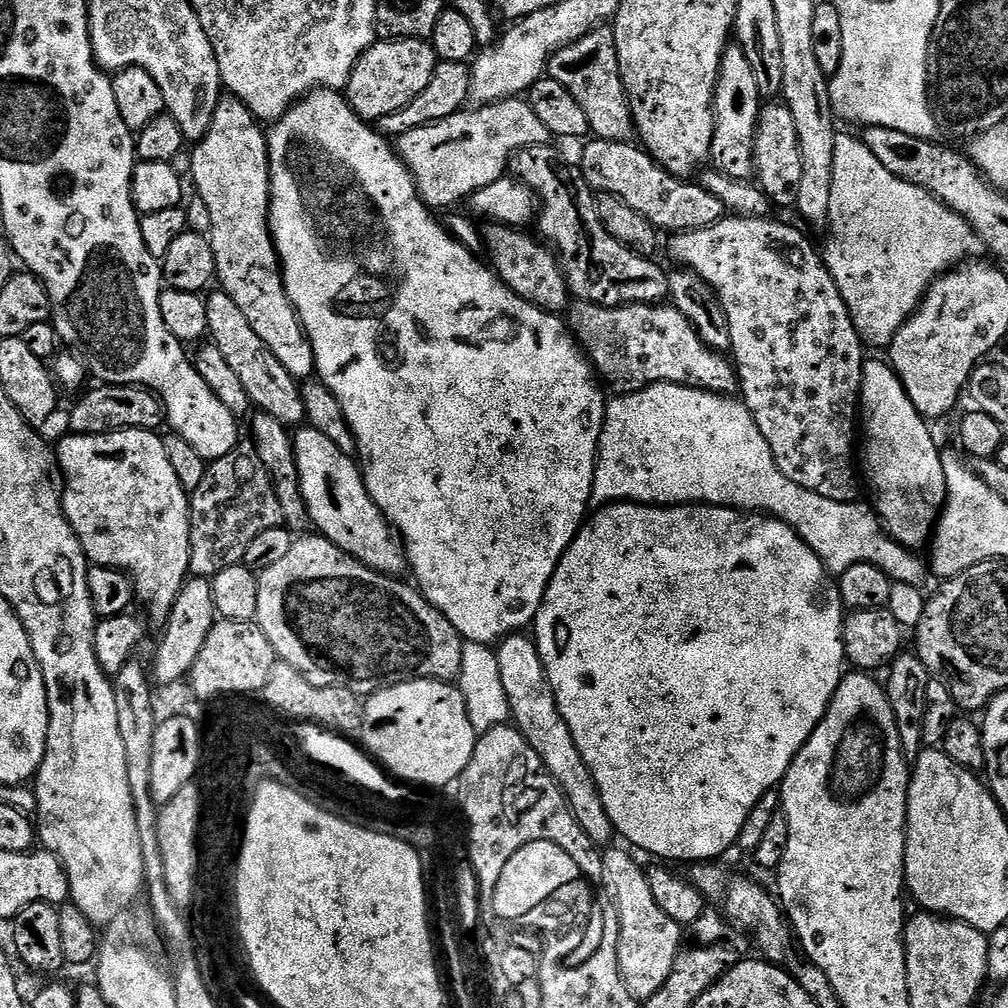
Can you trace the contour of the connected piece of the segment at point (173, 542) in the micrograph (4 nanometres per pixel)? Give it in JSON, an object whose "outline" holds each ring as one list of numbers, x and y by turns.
{"outline":[[131,428,121,432,108,432,97,436,78,436,75,434,65,435,65,440,60,445,55,445,54,460,58,465,58,472,64,475,62,483,62,499,64,502,64,516,72,523,72,528,76,531,76,536,80,539,80,545,84,547,84,554,92,564,101,564,107,568,118,568,122,572,127,572,136,585,137,597,148,607,147,619,158,626,167,624,174,602,178,594,184,588,185,580,190,576,190,558,192,557,192,547,190,546,190,496,184,491,182,482,178,482,178,474,174,474,174,466,170,466,170,458,166,458,166,446,163,439,155,431,147,432,141,428]]}

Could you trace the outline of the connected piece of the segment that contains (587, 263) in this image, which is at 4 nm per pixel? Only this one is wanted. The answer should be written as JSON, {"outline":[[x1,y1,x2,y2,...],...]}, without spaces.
{"outline":[[540,144,537,148,523,148,517,152,511,165,511,171,519,179,523,180,529,188,532,188,542,201,542,207,538,213,540,220,540,232,549,240,547,243,554,249,558,257,558,263,568,281,568,290,573,297,583,298,590,304,601,304,607,308,621,308,624,304,660,304,663,297,667,297,669,273,663,272,655,263,655,259,640,256,634,250,622,246,602,226,598,206,596,205,597,193,586,182,586,178,580,173,579,167,560,157,560,152,548,144]]}

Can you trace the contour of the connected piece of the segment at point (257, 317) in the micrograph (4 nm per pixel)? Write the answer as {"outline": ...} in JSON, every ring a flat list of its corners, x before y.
{"outline":[[235,98,221,99,218,110,214,114,214,122,207,135,193,148,192,171,190,180,196,183,195,195,206,202,210,209,210,219,214,226,210,233,214,262,216,263,215,279,220,280,219,287,246,314,246,322,254,326,254,334,274,350,274,358,286,366,289,374,297,382,303,382,316,372,316,355,304,325,300,323,300,315,288,297,288,290,284,280,284,269,280,263,280,256,276,253,276,241,273,239,270,213,272,210,272,165,268,156,268,137,261,121,257,120,247,106]]}

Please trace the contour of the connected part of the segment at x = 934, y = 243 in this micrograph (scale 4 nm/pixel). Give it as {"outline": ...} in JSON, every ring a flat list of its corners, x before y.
{"outline":[[840,138,836,141,836,150,834,152,834,186,832,187,832,194,830,196,830,212,830,229,832,228,832,236,836,239,836,244,830,245,828,252,826,251,826,263,832,272,832,277,842,294,842,298,846,302,846,306,850,310,852,320,856,324,856,329,858,329,861,337,871,347,873,344,874,347,882,347,881,349,883,349,885,346,891,345,892,340,899,334,900,328,912,317,912,313,919,308,921,300,924,299,924,296,936,282,937,278,945,272,951,271,954,267,965,263,969,258,979,257,976,255,981,250,982,252,984,250,984,243,981,237,977,235,965,218,952,208,946,207,941,200,937,199,936,196,930,194,924,188,918,187,914,183,908,183,904,179,891,174,890,170,886,170,882,166,882,162,878,162,878,158,874,158,874,154,870,154,870,150,864,145,863,139,860,138,856,138,856,140,844,140,844,138]]}

